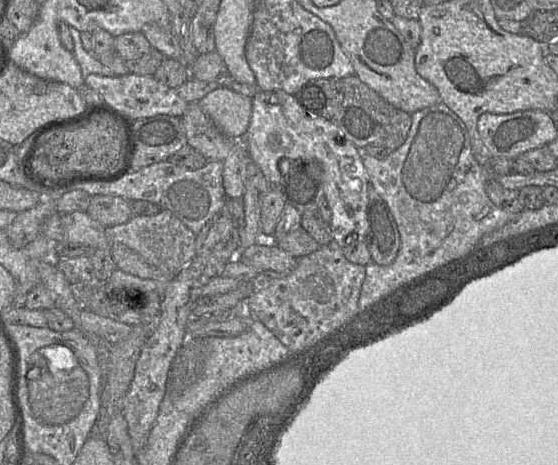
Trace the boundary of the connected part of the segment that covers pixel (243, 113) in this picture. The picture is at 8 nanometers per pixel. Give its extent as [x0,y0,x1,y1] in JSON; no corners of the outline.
[199,86,252,138]

